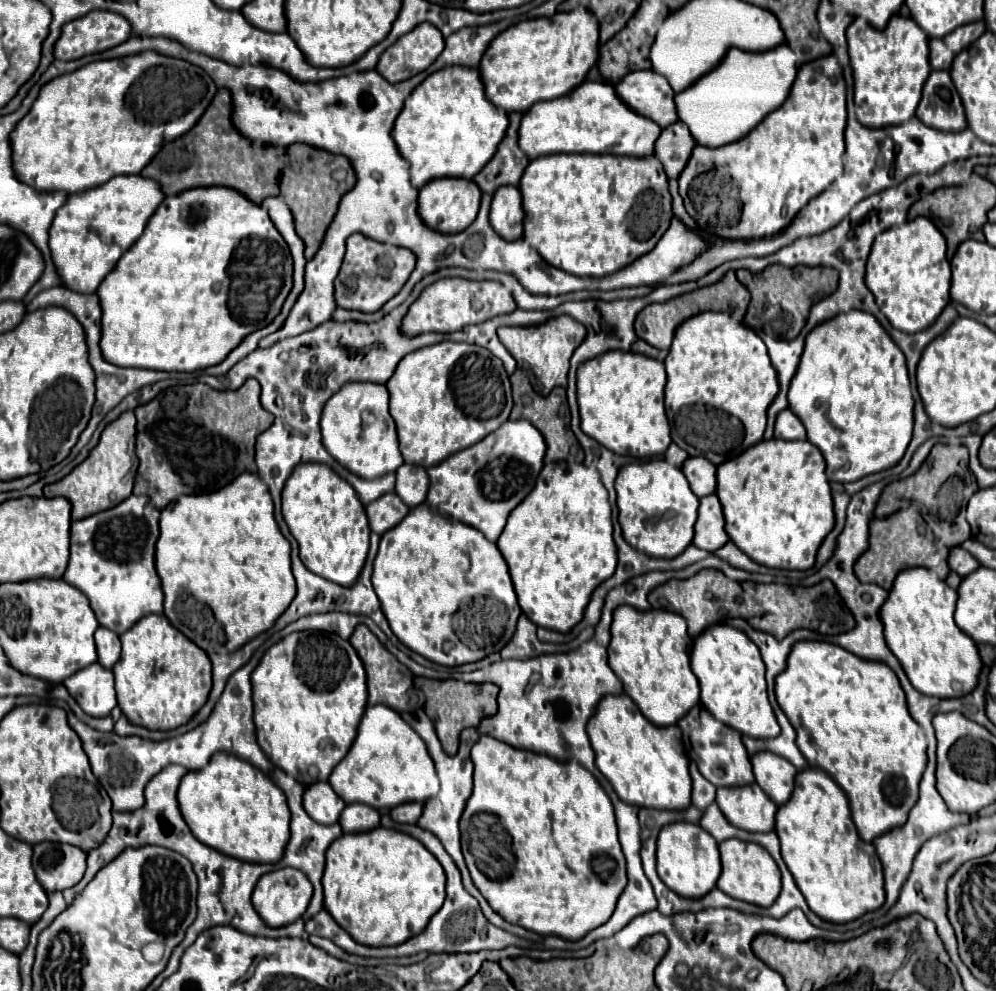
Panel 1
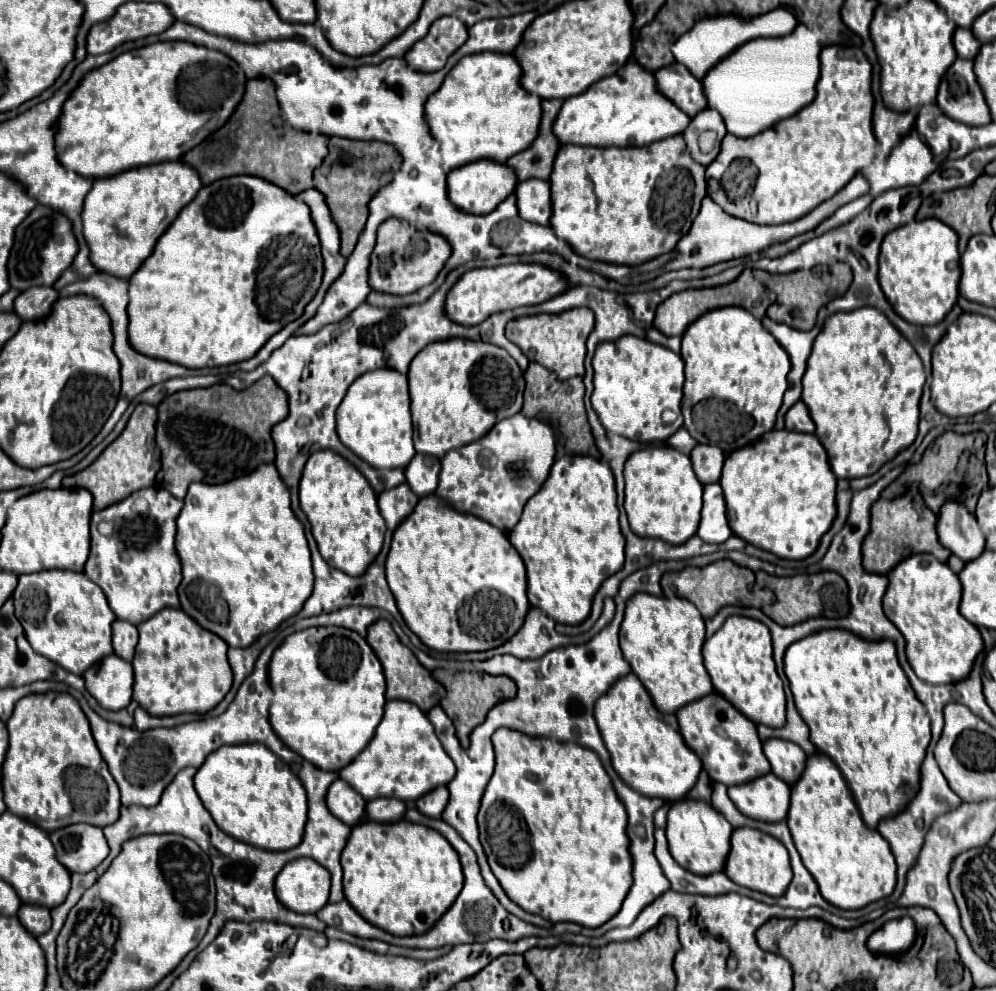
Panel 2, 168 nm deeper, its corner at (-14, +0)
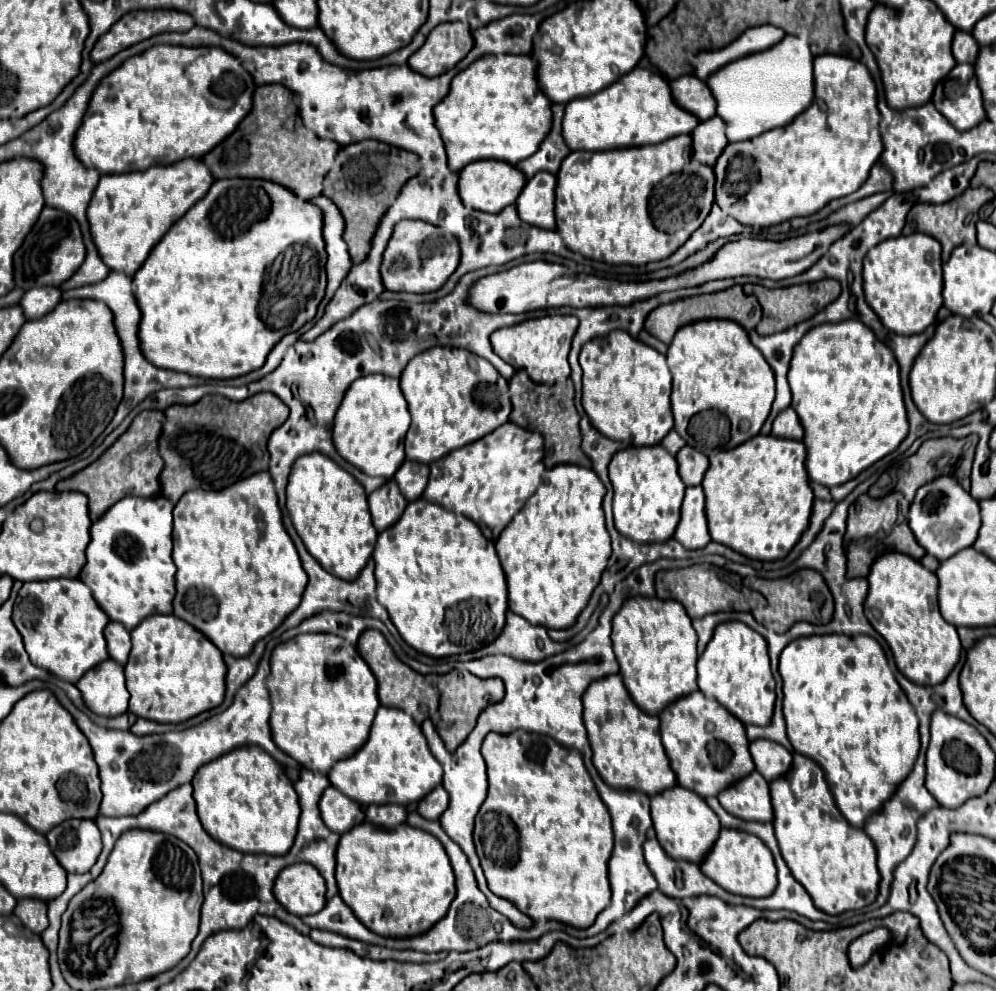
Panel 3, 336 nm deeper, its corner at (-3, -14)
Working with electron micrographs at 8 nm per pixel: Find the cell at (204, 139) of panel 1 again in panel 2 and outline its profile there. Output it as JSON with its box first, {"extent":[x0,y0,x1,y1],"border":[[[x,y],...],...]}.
{"extent":[181,79,329,195],"border":[[[249,79],[245,97],[231,119],[181,159],[195,165],[203,185],[231,175],[257,175],[299,195],[313,187],[313,171],[327,157],[327,141],[329,137],[323,133],[305,133],[281,123],[275,83],[271,79]]]}

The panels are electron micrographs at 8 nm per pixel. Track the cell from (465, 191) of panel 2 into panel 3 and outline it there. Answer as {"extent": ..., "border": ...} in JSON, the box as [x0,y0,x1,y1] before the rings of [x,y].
{"extent":[458,163,524,213],"border":[[[470,163],[458,173],[458,195],[466,207],[484,213],[498,213],[500,209],[512,205],[524,187],[524,175],[516,167],[508,167],[508,163]]]}

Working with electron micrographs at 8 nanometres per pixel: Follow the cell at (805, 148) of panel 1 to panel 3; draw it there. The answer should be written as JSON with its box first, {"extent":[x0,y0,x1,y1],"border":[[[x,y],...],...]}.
{"extent":[714,55,882,229],"border":[[[818,55],[818,57],[814,57],[814,101],[812,101],[812,105],[804,113],[800,113],[786,127],[772,129],[772,131],[768,131],[768,133],[764,133],[764,135],[760,135],[756,139],[750,139],[750,141],[740,141],[740,143],[728,143],[726,145],[726,149],[722,151],[720,159],[714,165],[716,205],[722,211],[728,211],[728,215],[732,215],[732,219],[736,219],[738,223],[744,223],[744,225],[750,225],[750,227],[760,227],[760,229],[766,229],[766,227],[772,227],[772,225],[780,225],[780,223],[790,221],[794,217],[808,217],[808,215],[820,211],[832,199],[840,199],[840,197],[846,197],[846,195],[854,193],[866,181],[872,165],[878,161],[878,157],[882,153],[882,139],[880,139],[878,123],[880,123],[880,111],[876,107],[876,85],[872,81],[868,69],[860,61],[854,61],[854,59],[848,59],[848,57],[840,57],[840,55]]]}

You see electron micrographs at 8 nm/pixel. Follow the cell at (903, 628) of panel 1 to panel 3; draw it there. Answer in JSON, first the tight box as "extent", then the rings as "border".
{"extent":[864,553,962,685],"border":[[[902,553],[878,557],[868,575],[870,591],[864,613],[886,639],[900,673],[916,685],[940,685],[960,661],[962,645],[956,627],[944,621],[938,609],[938,577],[916,559]]]}

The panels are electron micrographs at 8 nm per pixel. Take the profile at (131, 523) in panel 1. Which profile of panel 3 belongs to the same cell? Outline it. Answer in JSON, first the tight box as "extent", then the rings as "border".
{"extent":[78,497,176,631],"border":[[[124,497],[112,505],[90,529],[90,543],[86,547],[86,565],[78,579],[90,587],[96,603],[106,611],[110,621],[124,625],[132,631],[142,619],[156,613],[172,613],[174,599],[174,575],[176,565],[172,561],[172,509],[174,505],[162,497]]]}

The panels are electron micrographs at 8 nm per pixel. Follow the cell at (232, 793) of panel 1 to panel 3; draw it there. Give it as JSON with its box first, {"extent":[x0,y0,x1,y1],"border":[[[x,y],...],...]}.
{"extent":[192,747,298,855],"border":[[[260,747],[234,749],[204,767],[192,779],[198,817],[206,833],[240,853],[286,855],[298,831],[298,795],[282,767]]]}

